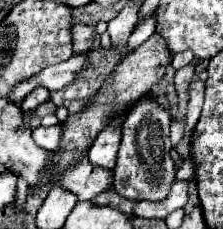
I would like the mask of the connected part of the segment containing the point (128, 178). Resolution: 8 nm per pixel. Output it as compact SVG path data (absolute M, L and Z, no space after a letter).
M141 98L133 104L123 124L123 140L119 148L117 166L113 170L115 174L113 188L117 188L117 194L135 202L139 200L161 202L169 196L169 190L175 182L175 162L171 160L169 154L173 148L169 140L169 124L171 116L167 112L161 112L155 104L149 104L149 100Z

